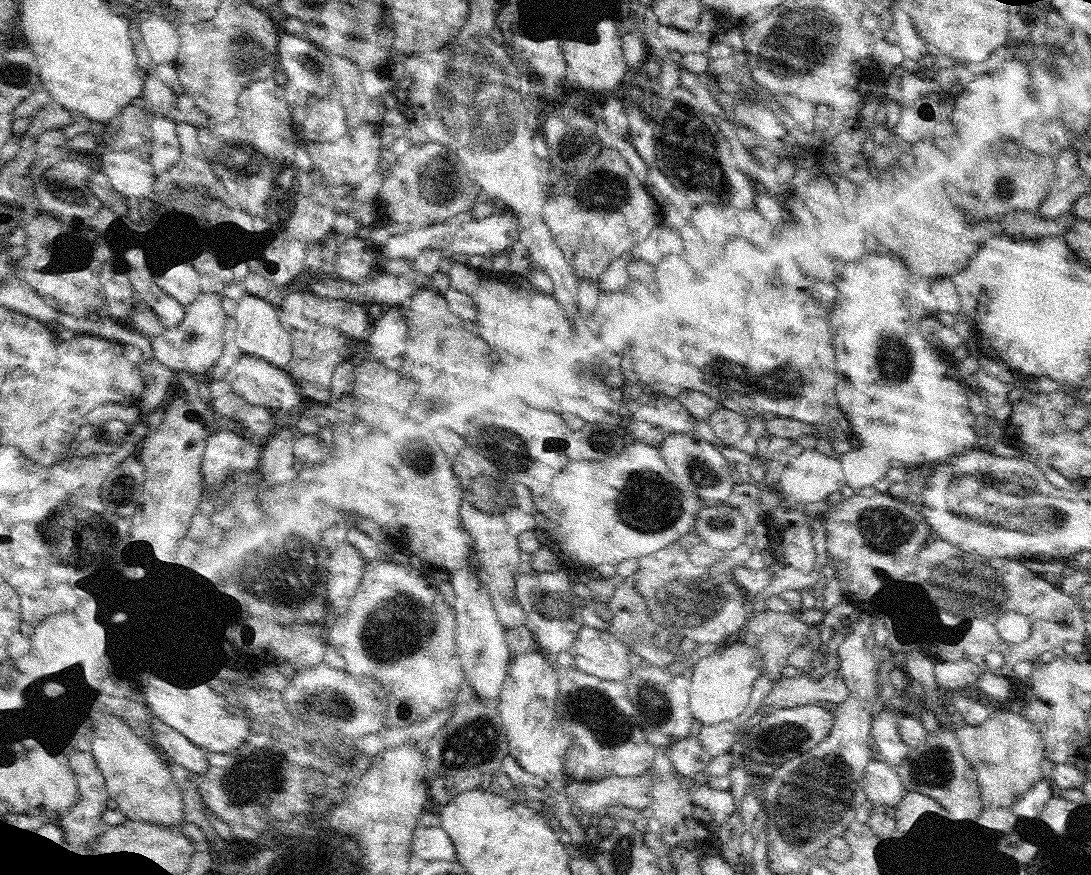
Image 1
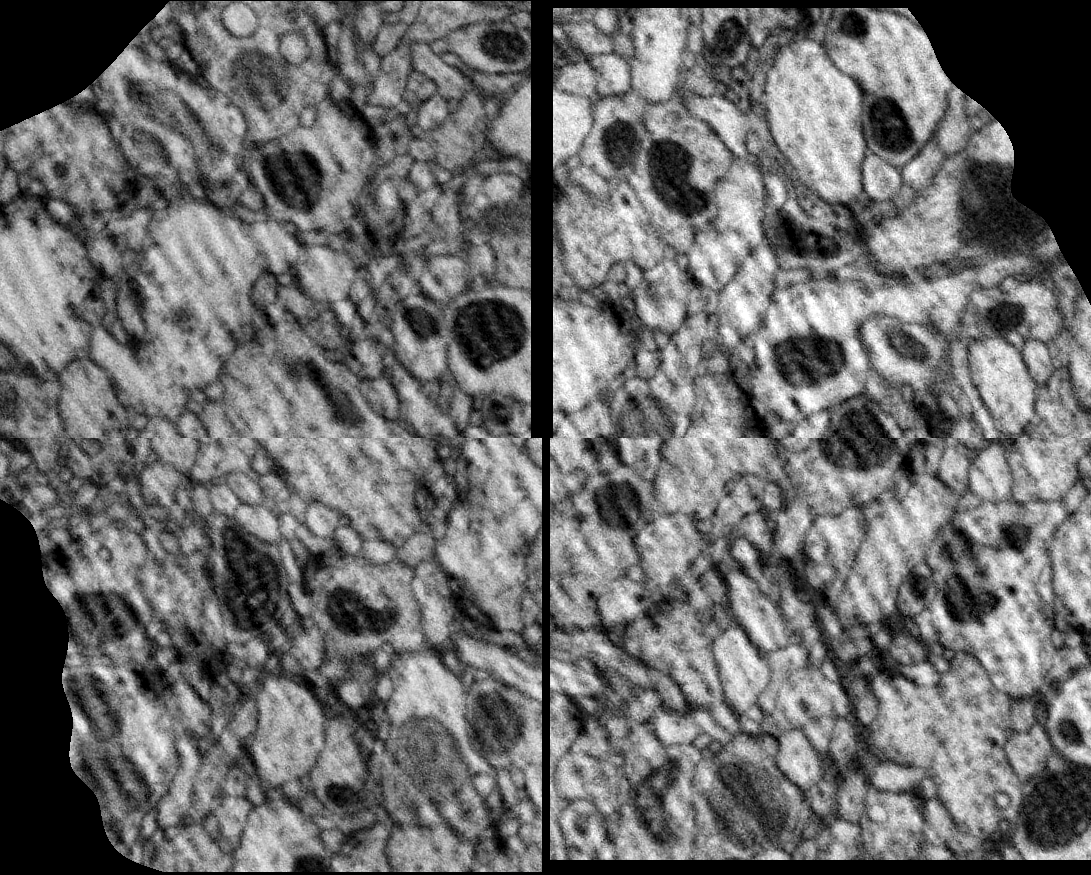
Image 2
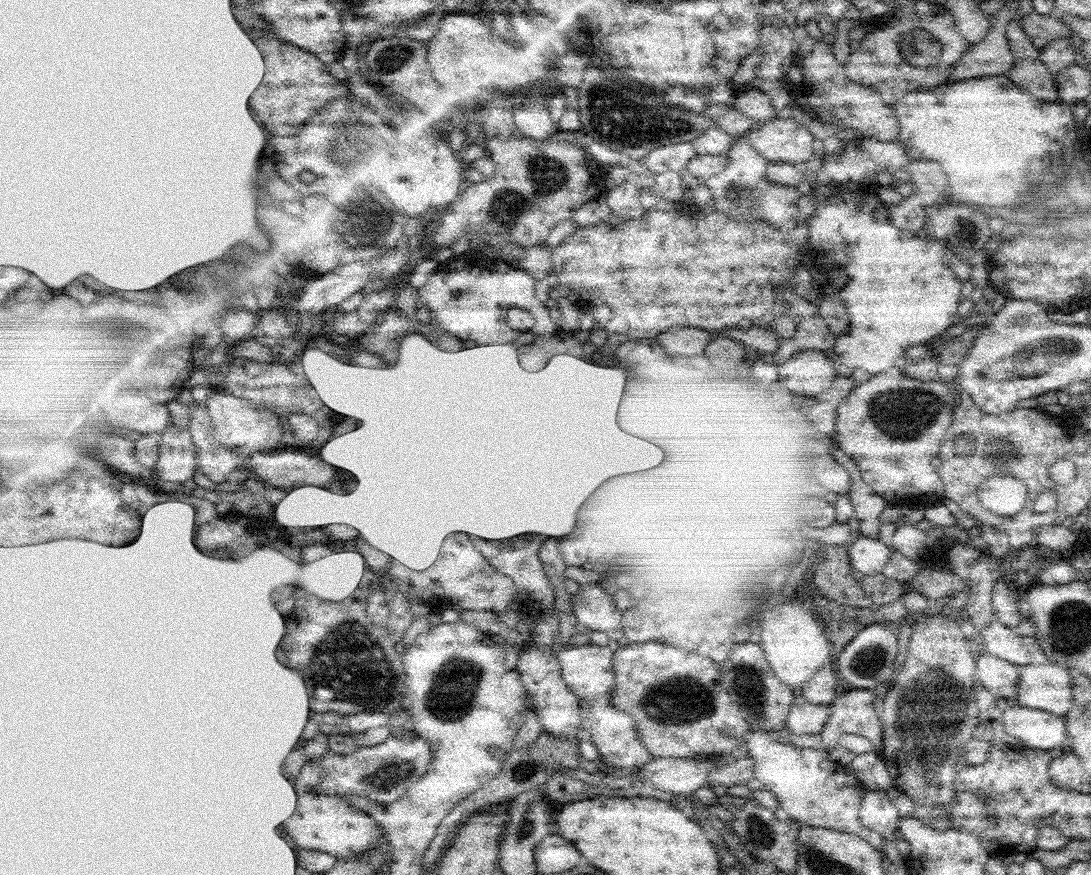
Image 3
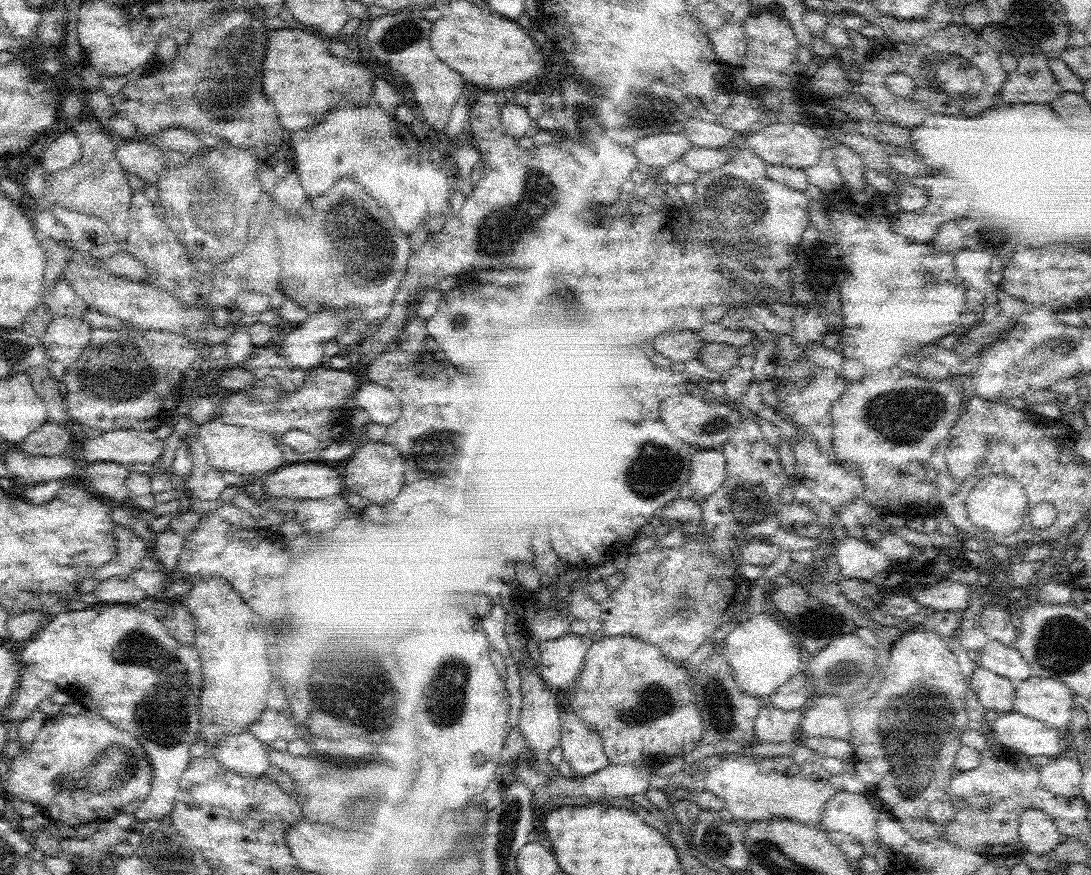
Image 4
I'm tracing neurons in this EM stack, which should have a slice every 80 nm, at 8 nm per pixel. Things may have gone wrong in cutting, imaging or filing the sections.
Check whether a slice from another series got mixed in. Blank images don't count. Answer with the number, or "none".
none

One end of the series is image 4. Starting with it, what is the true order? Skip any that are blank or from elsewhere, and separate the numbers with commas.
4, 3, 2, 1

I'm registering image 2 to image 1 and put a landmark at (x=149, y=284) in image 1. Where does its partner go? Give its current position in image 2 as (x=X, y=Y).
(x=824, y=773)

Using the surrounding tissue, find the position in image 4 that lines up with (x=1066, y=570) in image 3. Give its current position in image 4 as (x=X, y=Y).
(x=1059, y=587)

